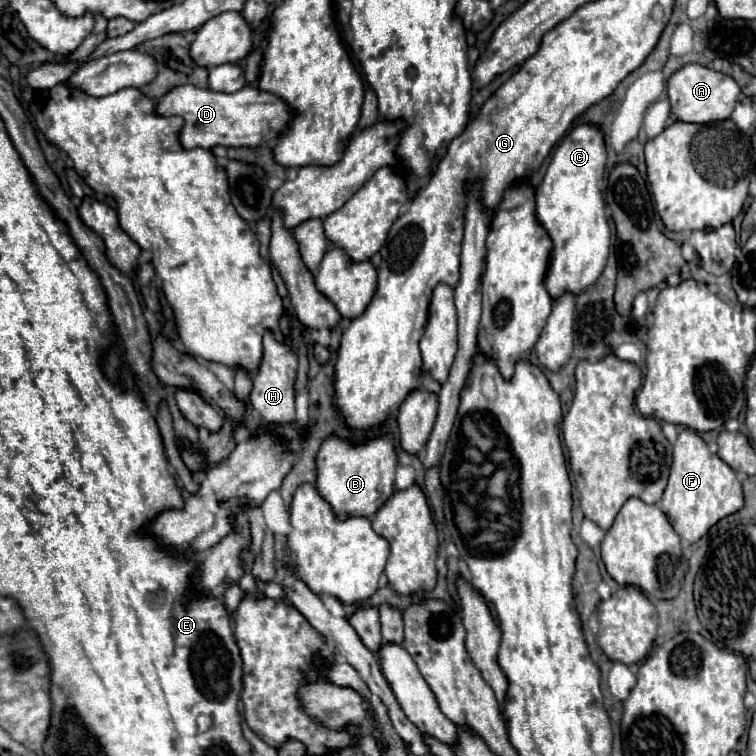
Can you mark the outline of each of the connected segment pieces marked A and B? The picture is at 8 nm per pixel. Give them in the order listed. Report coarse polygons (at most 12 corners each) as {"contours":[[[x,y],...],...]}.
{"contours":[[[686,64],[668,80],[682,122],[728,120],[740,87],[730,76]],[[336,436],[316,458],[316,490],[338,520],[394,494],[392,436]]]}

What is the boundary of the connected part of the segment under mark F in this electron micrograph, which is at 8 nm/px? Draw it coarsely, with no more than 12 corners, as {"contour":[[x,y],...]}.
{"contour":[[682,430],[660,508],[694,544],[742,506],[736,472]]}

